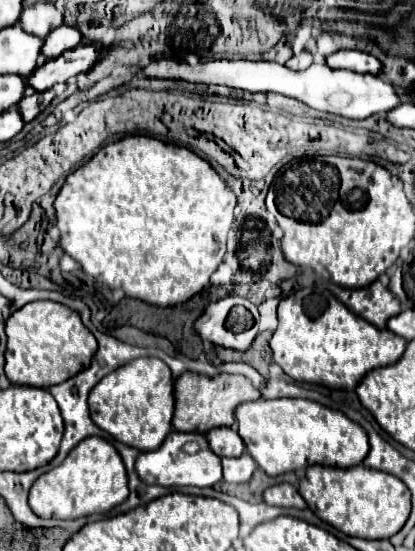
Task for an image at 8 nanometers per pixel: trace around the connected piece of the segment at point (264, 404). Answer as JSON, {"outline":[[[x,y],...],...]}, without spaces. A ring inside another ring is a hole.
{"outline":[[[259,398],[241,404],[235,410],[235,420],[247,452],[269,476],[279,476],[313,464],[349,468],[361,464],[369,452],[367,434],[359,424],[351,422],[343,412],[331,410],[313,400]]]}

